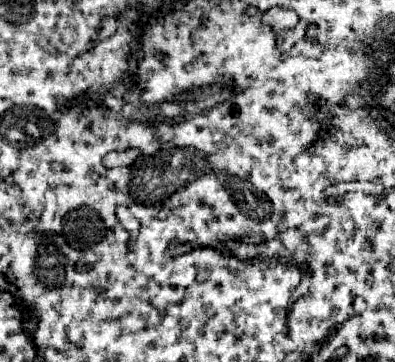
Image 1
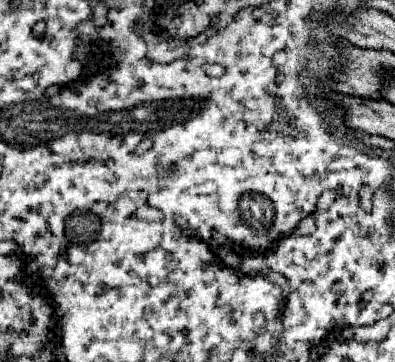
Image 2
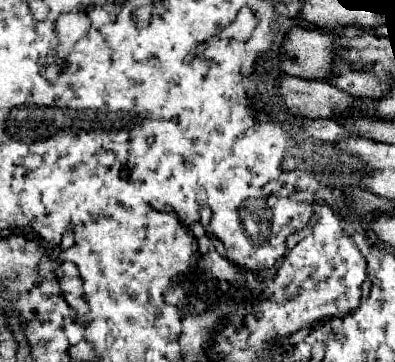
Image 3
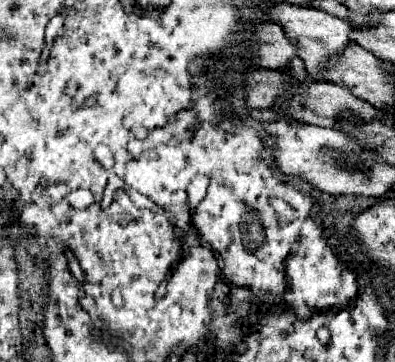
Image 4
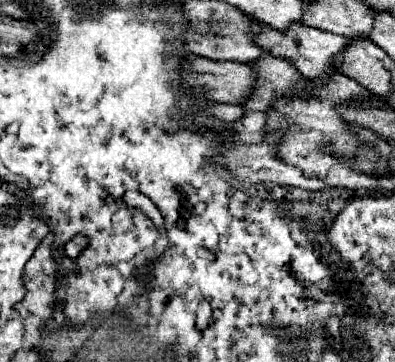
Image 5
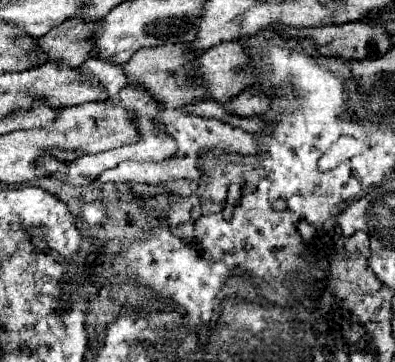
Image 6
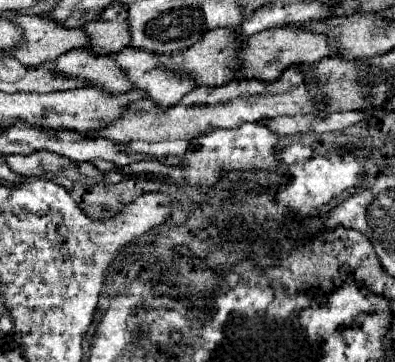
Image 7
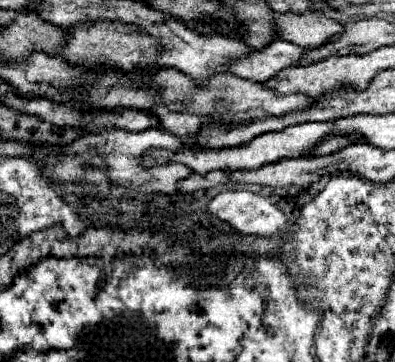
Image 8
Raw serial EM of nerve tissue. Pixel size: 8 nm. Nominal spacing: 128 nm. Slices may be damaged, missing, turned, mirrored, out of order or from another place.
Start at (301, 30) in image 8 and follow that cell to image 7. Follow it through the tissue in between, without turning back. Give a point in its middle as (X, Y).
(42, 41)

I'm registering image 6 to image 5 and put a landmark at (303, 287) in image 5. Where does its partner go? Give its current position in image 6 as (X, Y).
(91, 287)

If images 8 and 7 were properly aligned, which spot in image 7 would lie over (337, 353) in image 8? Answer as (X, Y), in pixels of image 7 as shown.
(57, 353)

